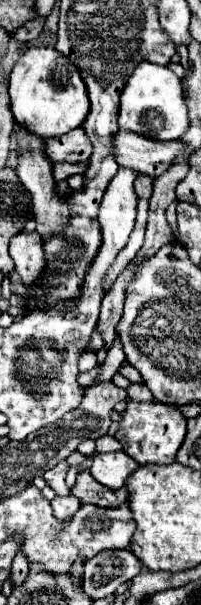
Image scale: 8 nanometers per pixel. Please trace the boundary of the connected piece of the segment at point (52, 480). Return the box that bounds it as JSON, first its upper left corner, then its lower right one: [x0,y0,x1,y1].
[44,459,70,495]

